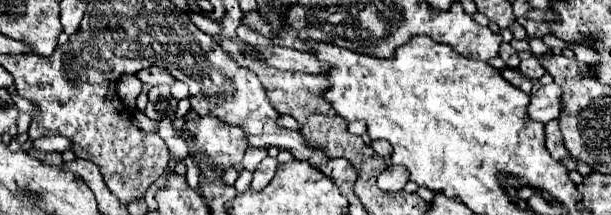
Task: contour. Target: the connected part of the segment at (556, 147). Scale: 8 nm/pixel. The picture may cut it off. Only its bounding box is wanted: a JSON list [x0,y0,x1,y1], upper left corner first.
[546,120,570,160]

